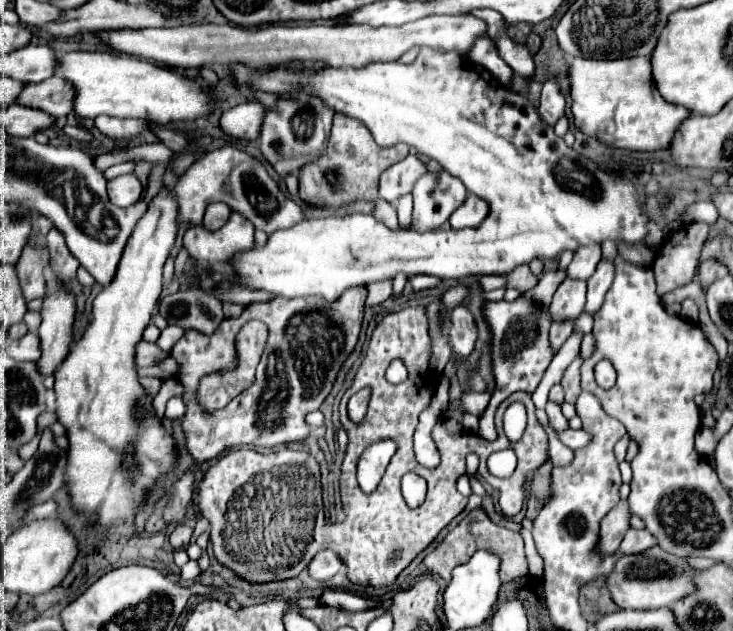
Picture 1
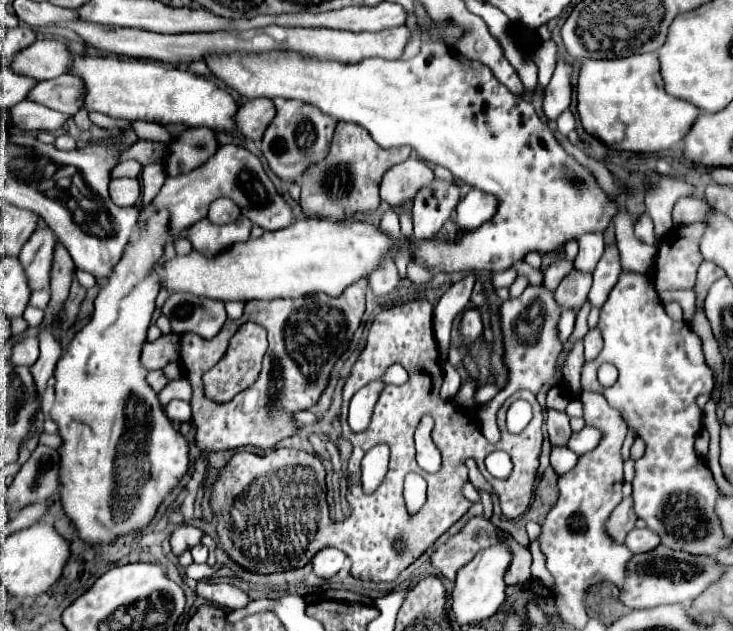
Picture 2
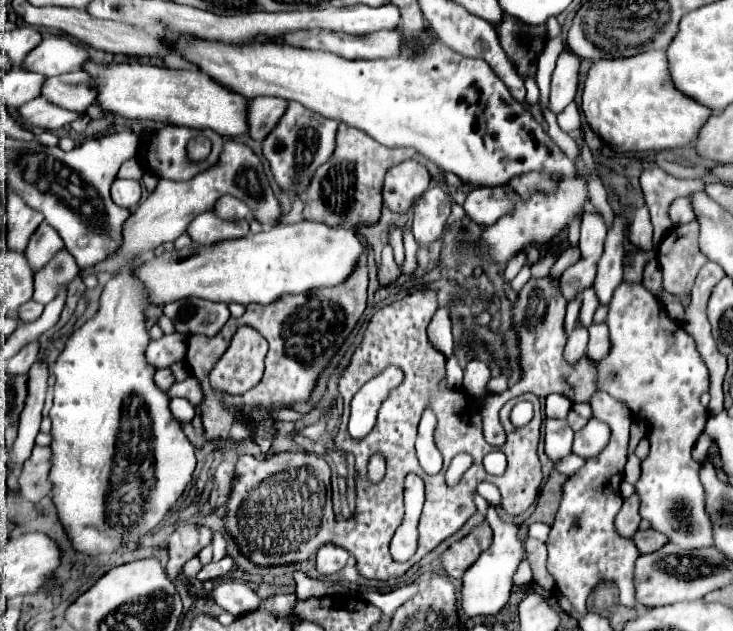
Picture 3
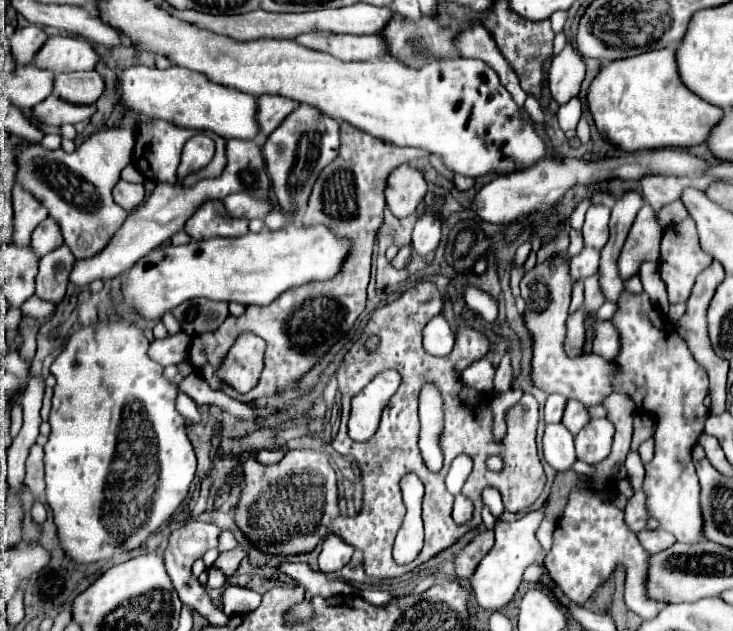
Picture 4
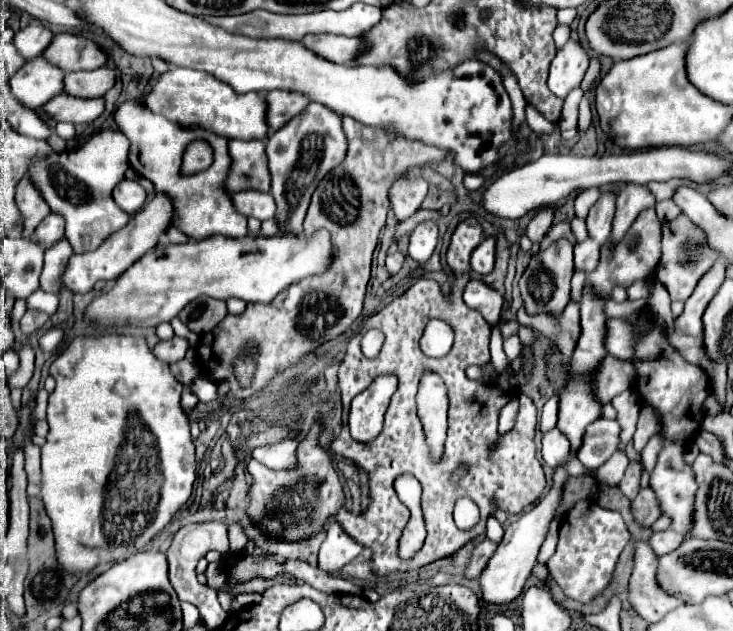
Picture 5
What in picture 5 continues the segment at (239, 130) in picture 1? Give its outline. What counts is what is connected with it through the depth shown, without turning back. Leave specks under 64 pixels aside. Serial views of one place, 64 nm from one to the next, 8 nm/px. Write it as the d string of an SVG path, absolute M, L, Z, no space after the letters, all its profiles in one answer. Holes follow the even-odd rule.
M272 90L268 92L268 124L272 126L274 132L280 130L294 116L298 116L308 104L310 104L310 98L306 94Z

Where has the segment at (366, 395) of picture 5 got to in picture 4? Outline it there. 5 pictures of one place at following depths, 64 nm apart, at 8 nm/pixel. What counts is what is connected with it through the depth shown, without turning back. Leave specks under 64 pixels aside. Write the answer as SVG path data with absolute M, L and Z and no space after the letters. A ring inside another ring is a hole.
M386 370L380 372L362 392L352 398L348 430L356 442L366 442L376 434L382 410L386 408L400 383L401 376L396 370Z

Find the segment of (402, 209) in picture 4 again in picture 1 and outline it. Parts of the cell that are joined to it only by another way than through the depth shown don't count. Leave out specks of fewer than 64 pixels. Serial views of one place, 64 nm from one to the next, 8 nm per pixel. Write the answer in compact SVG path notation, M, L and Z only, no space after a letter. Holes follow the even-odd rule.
M408 154L402 162L390 166L380 176L380 198L384 198L390 204L396 202L400 196L410 194L414 188L414 182L420 180L424 174L428 174L426 164L416 154Z

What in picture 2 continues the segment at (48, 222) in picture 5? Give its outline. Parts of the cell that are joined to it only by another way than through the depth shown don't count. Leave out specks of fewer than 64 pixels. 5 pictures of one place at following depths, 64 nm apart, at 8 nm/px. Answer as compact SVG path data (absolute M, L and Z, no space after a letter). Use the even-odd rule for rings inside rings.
M36 228L20 252L20 262L28 274L30 288L46 288L50 284L50 268L56 248L56 236L48 228Z

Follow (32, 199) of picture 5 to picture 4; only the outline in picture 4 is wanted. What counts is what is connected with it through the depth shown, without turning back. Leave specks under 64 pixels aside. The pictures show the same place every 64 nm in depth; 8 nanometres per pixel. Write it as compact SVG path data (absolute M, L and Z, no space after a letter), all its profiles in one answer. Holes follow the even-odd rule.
M14 184L12 188L12 204L14 204L14 236L12 242L18 246L30 244L32 230L48 218L48 210L20 184Z

